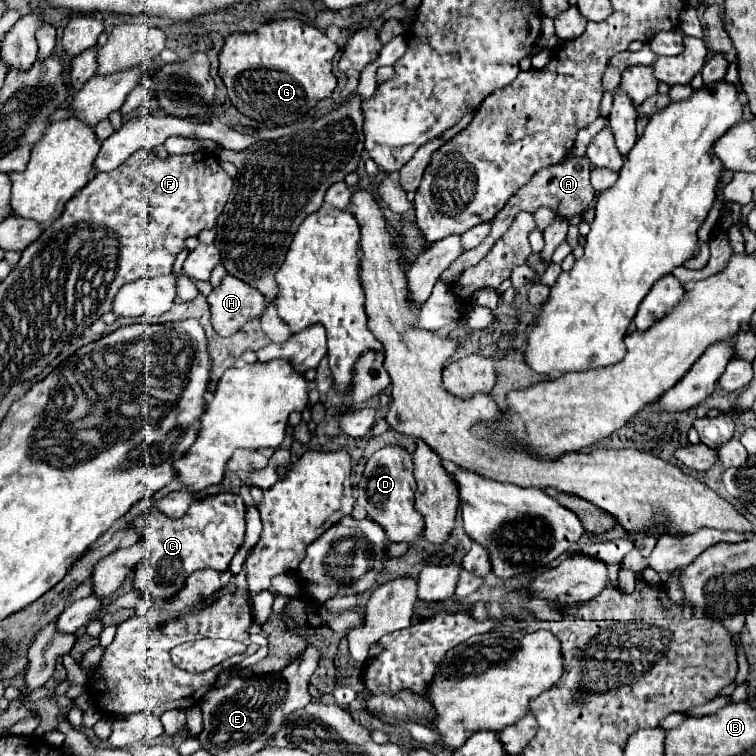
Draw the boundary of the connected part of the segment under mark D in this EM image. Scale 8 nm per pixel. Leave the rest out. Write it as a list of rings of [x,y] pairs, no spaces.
[[[385,446],[377,450],[365,464],[363,478],[359,480],[357,504],[367,510],[367,516],[379,522],[387,530],[389,542],[409,542],[415,544],[423,530],[423,516],[413,504],[415,500],[415,480],[413,480],[413,460],[411,452],[401,446]]]

